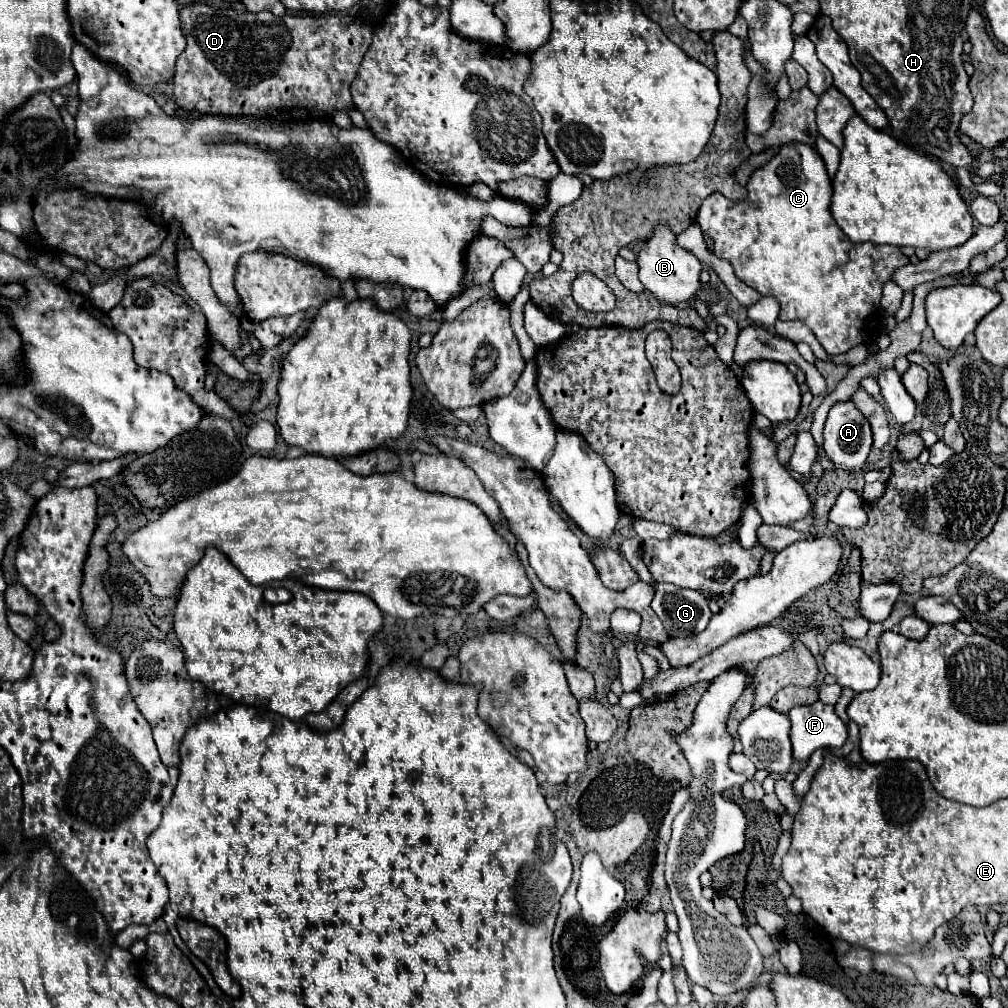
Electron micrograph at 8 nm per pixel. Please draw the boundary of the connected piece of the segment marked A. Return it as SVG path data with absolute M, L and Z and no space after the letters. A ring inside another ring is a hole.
M839 401L831 407L825 433L823 449L827 457L841 469L861 467L871 451L871 425L853 401Z

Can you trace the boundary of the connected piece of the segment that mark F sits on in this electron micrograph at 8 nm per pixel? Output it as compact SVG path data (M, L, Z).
M815 701L813 705L793 707L789 719L793 757L797 761L807 761L815 749L847 741L847 725L837 717L833 705Z

